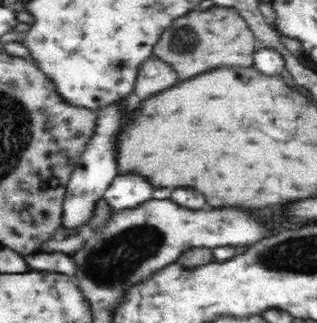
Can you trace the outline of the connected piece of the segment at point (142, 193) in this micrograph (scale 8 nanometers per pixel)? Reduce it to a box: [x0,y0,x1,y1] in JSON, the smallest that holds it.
[103,177,153,211]

